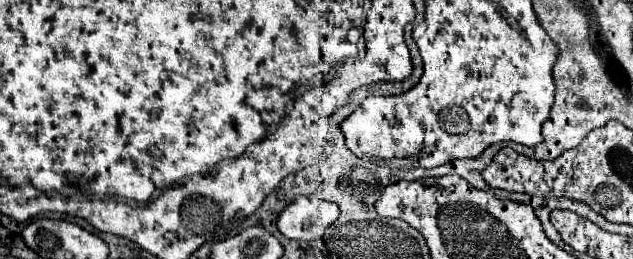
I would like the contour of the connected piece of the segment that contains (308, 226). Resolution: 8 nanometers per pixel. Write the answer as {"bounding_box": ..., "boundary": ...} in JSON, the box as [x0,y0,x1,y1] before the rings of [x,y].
{"bounding_box":[277,196,339,240],"boundary":[[[313,196],[295,198],[277,220],[277,228],[291,240],[315,240],[323,236],[339,216],[339,206]]]}

